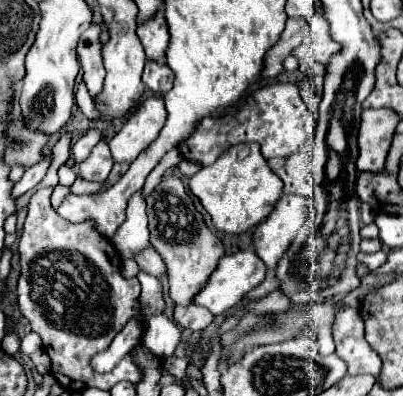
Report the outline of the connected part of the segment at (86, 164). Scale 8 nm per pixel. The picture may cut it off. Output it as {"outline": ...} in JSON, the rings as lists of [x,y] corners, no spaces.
{"outline":[[[99,141],[93,147],[91,155],[77,167],[81,177],[87,181],[89,179],[107,179],[111,169],[113,169],[113,159],[111,159],[111,151],[105,141]]]}

